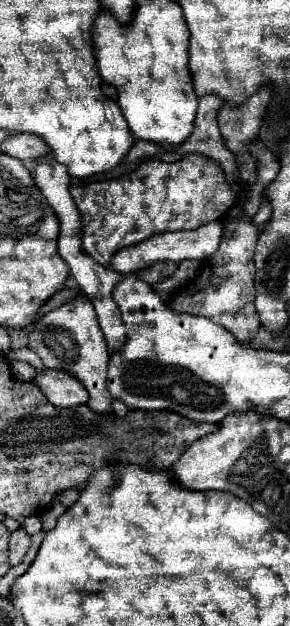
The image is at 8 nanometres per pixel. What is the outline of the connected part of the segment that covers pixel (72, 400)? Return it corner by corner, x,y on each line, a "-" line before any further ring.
50,370
38,372
34,378
34,384
42,390
42,394
54,404
54,406
78,406
88,402
88,390
86,386
72,374
64,370

